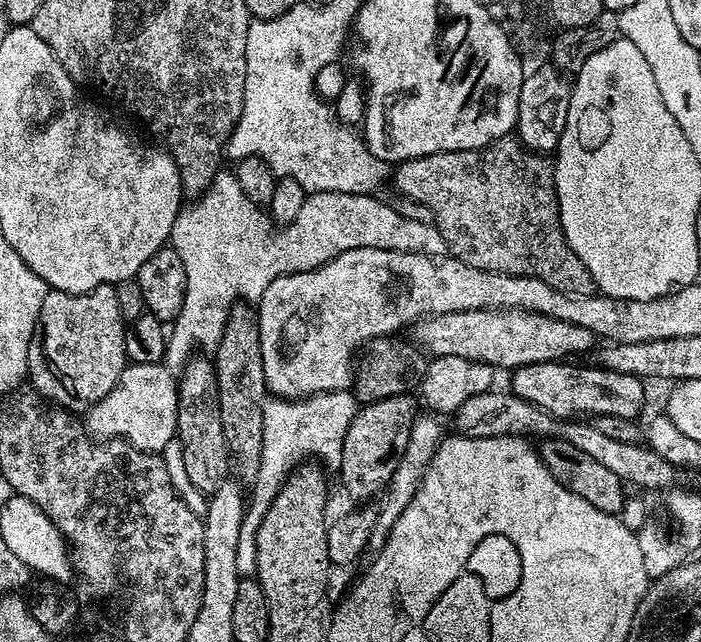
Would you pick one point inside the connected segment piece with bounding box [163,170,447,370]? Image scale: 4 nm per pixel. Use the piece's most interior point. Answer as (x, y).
(224, 240)

